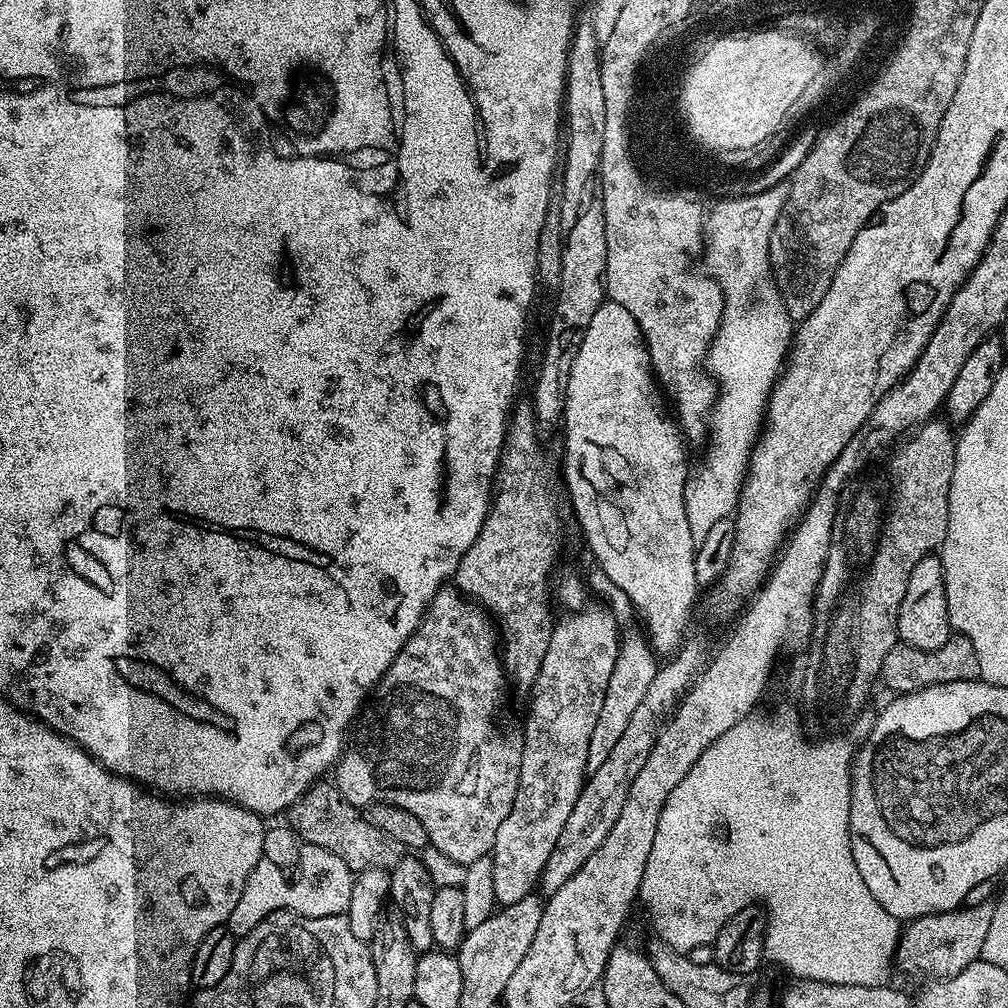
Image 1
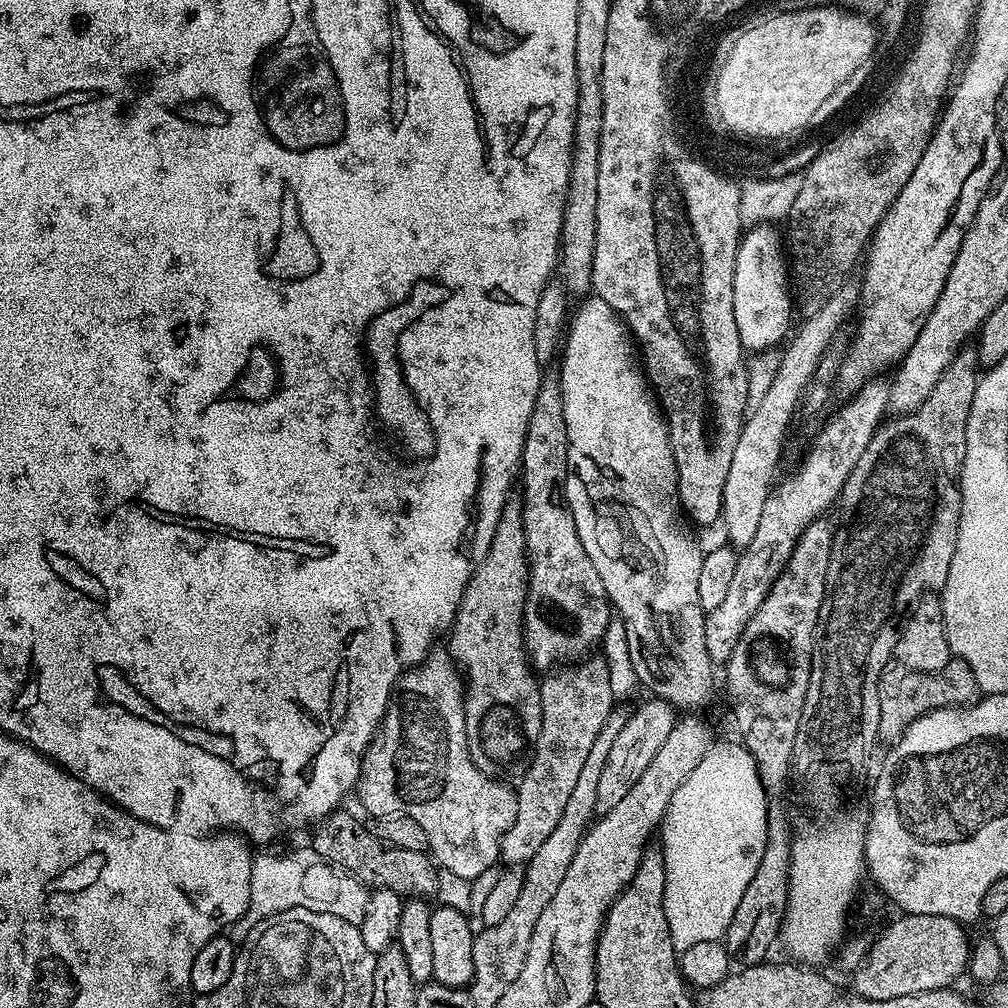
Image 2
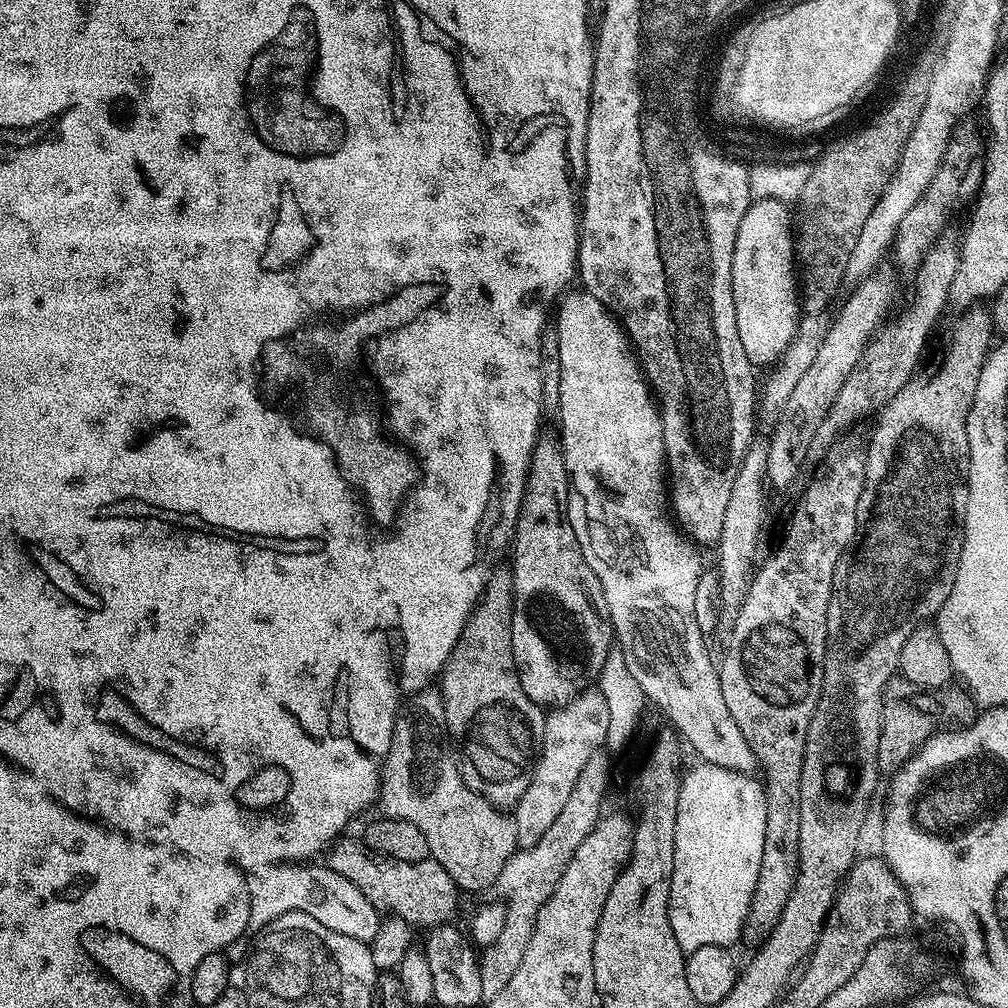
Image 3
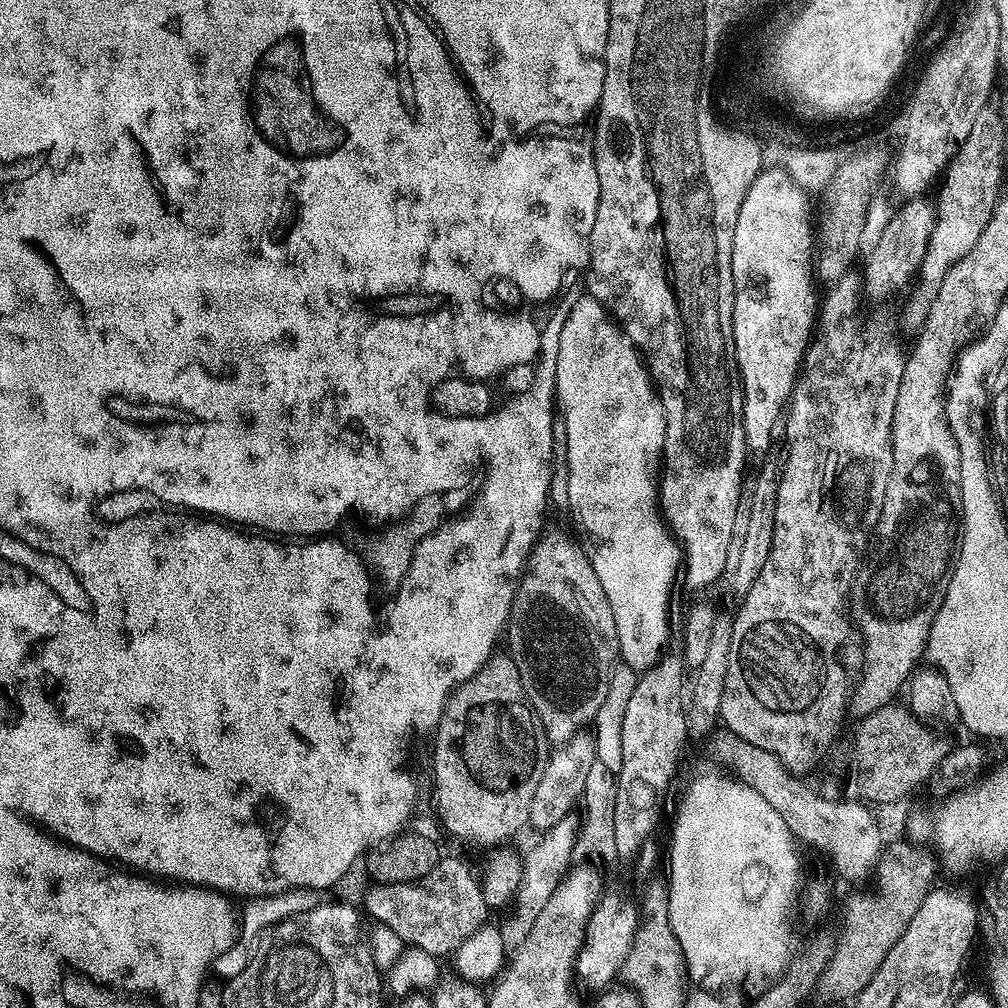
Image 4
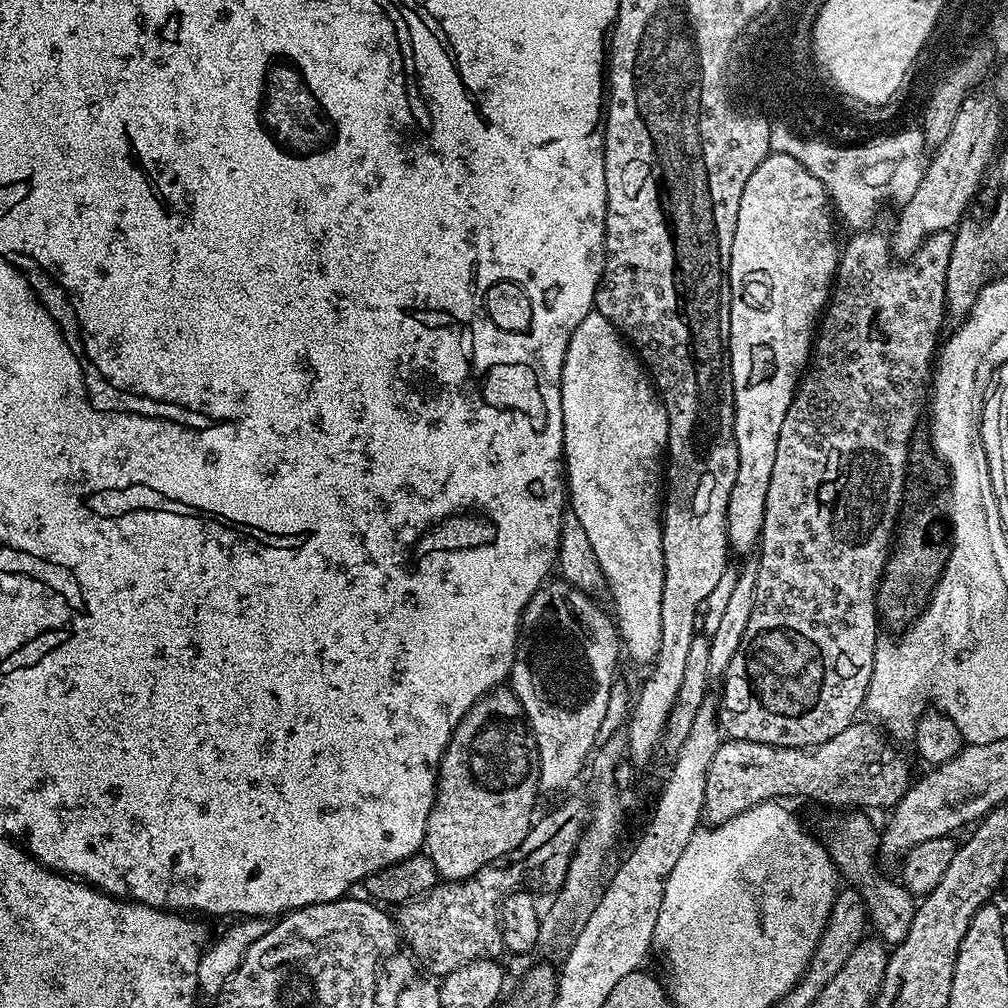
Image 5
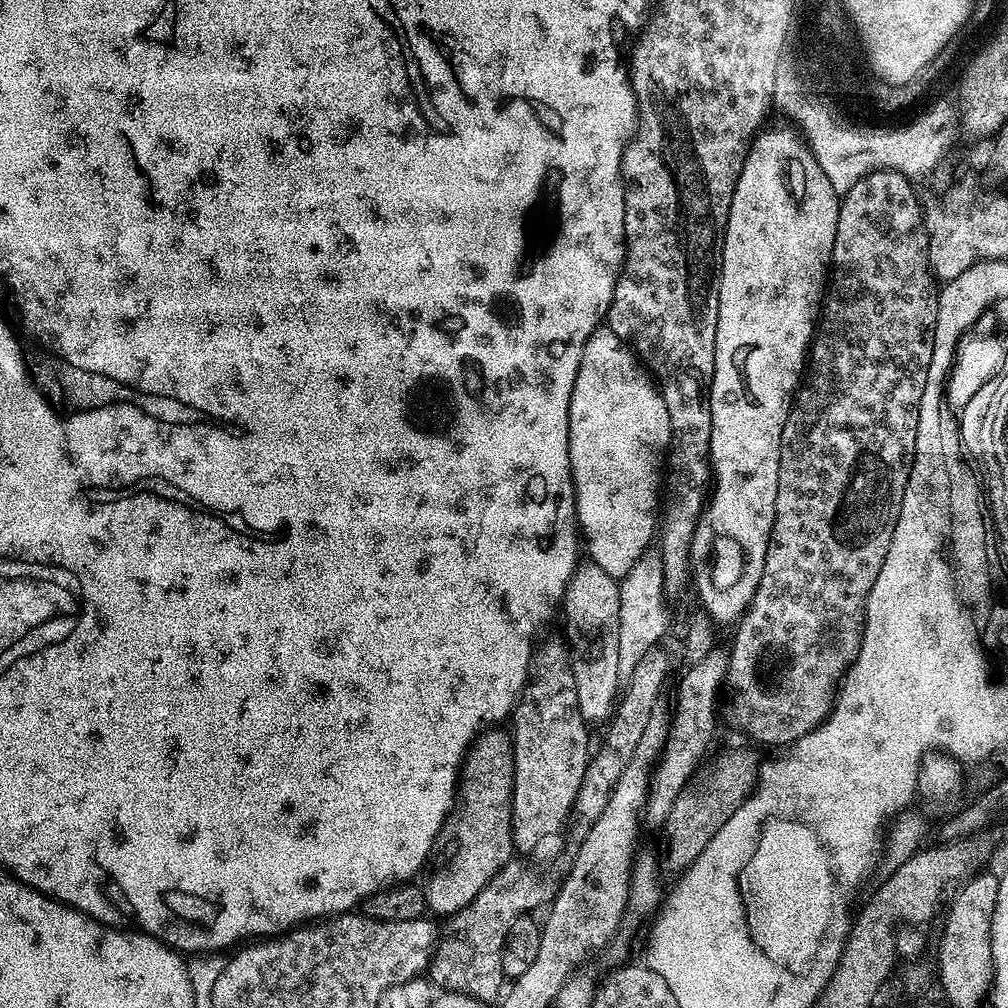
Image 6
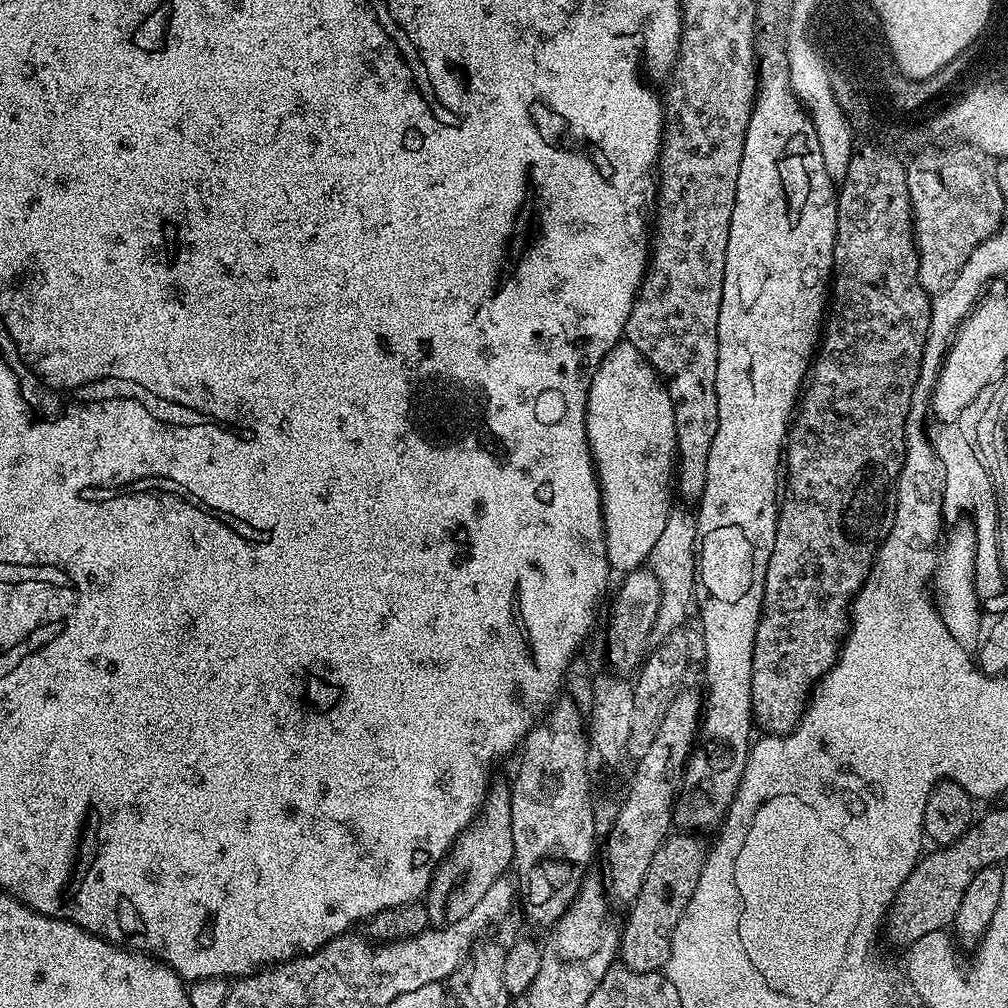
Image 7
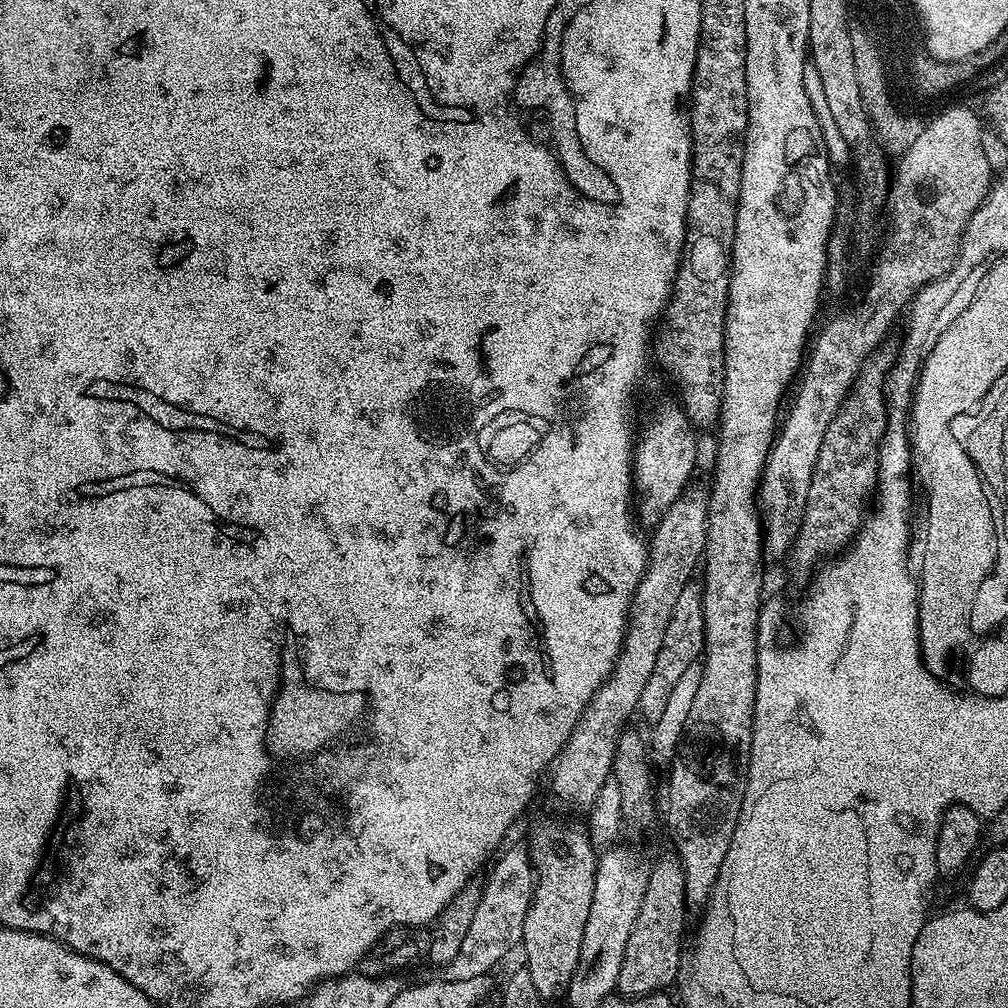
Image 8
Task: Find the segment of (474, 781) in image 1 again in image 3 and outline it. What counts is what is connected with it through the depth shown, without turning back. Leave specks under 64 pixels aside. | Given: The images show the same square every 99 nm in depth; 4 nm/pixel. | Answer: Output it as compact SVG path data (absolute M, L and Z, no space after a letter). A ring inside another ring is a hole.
M421 690L409 700L412 701L409 704L407 701L396 717L396 733L392 736L388 755L382 762L379 807L384 807L385 817L410 822L418 826L422 834L426 834L431 859L438 861L452 875L461 893L484 892L492 883L495 885L499 881L502 868L518 850L515 819L492 807L488 800L464 784L457 761L446 743L444 701L441 700L439 691Z

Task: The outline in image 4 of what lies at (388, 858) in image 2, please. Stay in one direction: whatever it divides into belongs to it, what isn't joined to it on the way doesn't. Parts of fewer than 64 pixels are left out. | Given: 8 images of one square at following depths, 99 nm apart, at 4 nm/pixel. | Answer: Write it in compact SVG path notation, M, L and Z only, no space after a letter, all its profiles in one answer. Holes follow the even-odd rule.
M460 864L456 872L452 868L438 867L434 869L426 882L411 882L409 884L378 884L373 883L372 889L364 896L364 908L373 916L376 924L385 924L398 938L404 940L405 945L426 950L426 954L437 958L451 957L474 930L483 928L490 916L490 909L482 898L480 881L466 865Z

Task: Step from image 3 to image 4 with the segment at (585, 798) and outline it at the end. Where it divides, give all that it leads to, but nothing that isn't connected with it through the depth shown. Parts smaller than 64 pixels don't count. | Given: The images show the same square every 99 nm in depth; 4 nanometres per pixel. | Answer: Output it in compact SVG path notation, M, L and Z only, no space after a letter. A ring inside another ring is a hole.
M576 814L562 818L562 822L558 822L558 826L549 828L539 837L540 841L529 850L528 856L526 852L522 860L522 880L510 905L510 911L507 913L509 916L505 918L504 924L499 925L505 949L514 950L518 946L522 946L522 942L526 942L526 937L530 935L530 930L533 928L538 914L542 914L542 906L546 906L546 902L550 902L550 894L554 894L554 890L558 890L558 886L573 867L573 852L581 823L581 817L579 815L576 817Z

